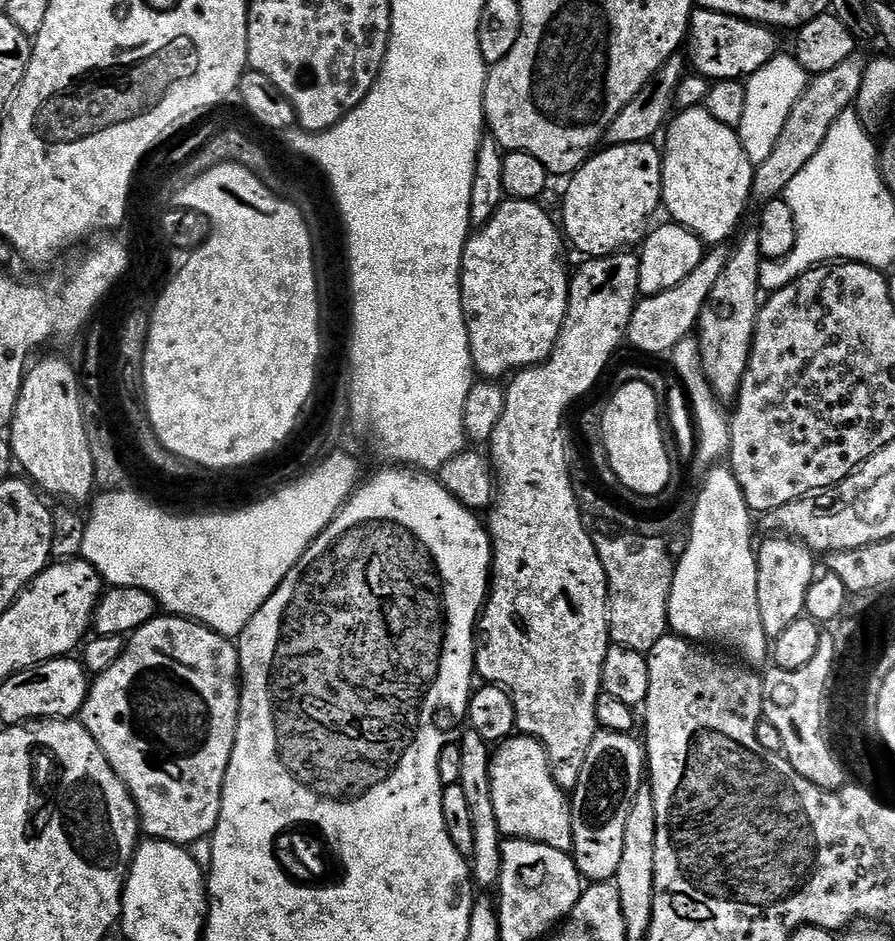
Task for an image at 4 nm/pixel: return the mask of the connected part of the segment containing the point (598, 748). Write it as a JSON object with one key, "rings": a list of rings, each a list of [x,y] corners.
{"rings":[[[597,731],[594,742],[590,742],[590,754],[586,754],[586,766],[582,766],[578,786],[570,796],[574,822],[571,855],[581,877],[588,882],[611,881],[618,870],[618,862],[622,862],[622,837],[626,834],[626,818],[630,818],[630,806],[638,790],[646,784],[646,748],[634,737],[626,732]]]}

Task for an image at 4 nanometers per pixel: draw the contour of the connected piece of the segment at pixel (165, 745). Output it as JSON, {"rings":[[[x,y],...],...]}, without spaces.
{"rings":[[[157,614],[153,620],[146,622],[146,626],[142,626],[127,637],[124,653],[120,655],[118,662],[114,662],[114,666],[99,673],[91,681],[88,697],[84,708],[80,711],[79,719],[86,726],[86,730],[90,730],[94,742],[98,742],[102,754],[106,754],[106,762],[110,762],[114,774],[118,774],[118,778],[122,778],[126,790],[135,800],[136,809],[140,812],[140,827],[145,837],[153,840],[165,840],[181,846],[193,846],[192,844],[198,843],[203,836],[204,839],[211,837],[222,810],[224,779],[226,770],[230,766],[230,754],[234,750],[236,731],[238,730],[240,674],[240,649],[229,637],[218,634],[197,620],[187,620],[184,616],[171,614]]]}

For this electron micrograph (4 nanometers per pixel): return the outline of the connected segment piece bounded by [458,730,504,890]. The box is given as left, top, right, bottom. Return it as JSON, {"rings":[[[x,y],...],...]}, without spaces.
{"rings":[[[471,730],[465,731],[459,737],[458,743],[462,750],[462,778],[459,784],[466,792],[466,801],[467,805],[470,806],[471,821],[474,828],[474,850],[470,857],[470,876],[479,887],[481,884],[484,890],[492,890],[500,883],[502,854],[504,853],[498,818],[494,818],[494,798],[490,794],[492,752],[490,745],[482,738],[478,738],[478,734]]]}

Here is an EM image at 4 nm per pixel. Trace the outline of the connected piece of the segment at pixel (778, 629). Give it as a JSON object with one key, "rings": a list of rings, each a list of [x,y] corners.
{"rings":[[[772,538],[759,545],[756,553],[758,566],[758,610],[762,614],[762,630],[770,638],[782,634],[782,630],[804,616],[806,590],[814,579],[812,559],[814,553],[795,538]]]}

